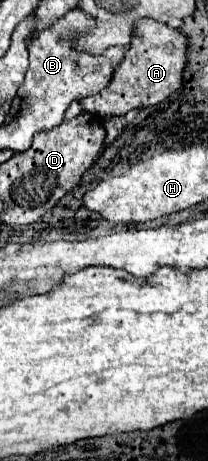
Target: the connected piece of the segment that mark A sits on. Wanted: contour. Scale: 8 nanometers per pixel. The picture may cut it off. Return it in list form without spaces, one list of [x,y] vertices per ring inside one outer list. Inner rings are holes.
[[[149,18],[137,20],[131,32],[131,56],[125,56],[117,64],[109,84],[101,92],[79,100],[83,112],[99,118],[109,118],[125,116],[129,110],[147,108],[163,102],[181,86],[181,74],[185,68],[185,48],[187,40],[179,30],[173,30],[167,24]]]

